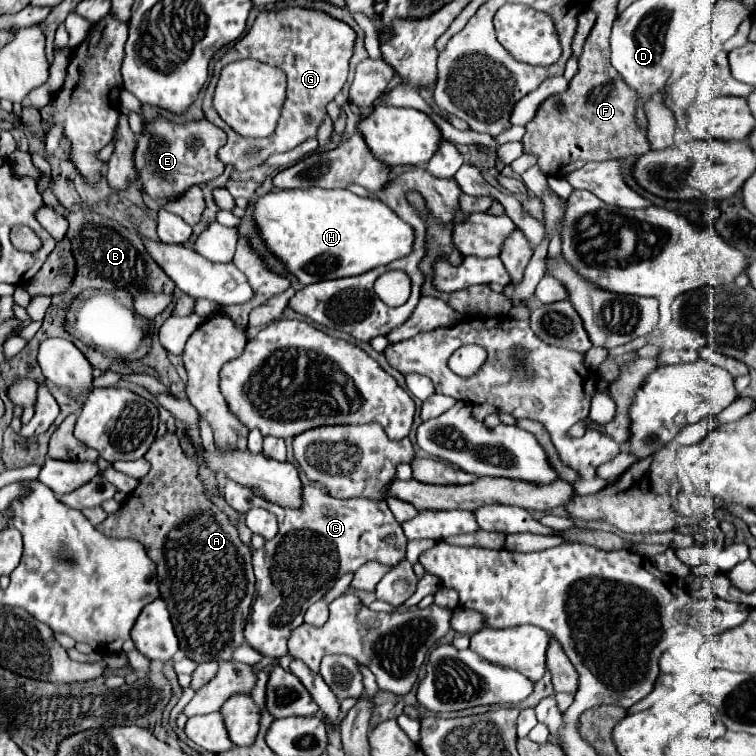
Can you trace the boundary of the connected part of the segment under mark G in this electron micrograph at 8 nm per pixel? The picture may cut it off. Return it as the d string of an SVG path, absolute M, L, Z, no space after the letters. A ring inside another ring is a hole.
M285 8L281 12L261 12L251 26L251 30L233 44L233 48L215 64L215 68L223 68L225 62L253 58L269 66L277 66L287 76L287 106L281 112L277 122L277 130L269 138L245 138L239 134L227 134L227 144L219 150L219 160L225 164L233 164L237 172L249 170L247 166L261 166L265 158L275 152L287 152L305 142L307 138L317 134L317 128L325 116L325 106L341 92L347 74L349 60L353 54L355 32L317 10L303 8ZM251 150L255 150L253 160Z

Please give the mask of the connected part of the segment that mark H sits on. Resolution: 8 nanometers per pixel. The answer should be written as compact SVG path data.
M273 190L255 202L253 222L257 224L259 236L265 248L293 274L303 286L321 280L333 280L343 276L357 276L371 268L385 266L411 252L413 228L405 224L389 206L377 202L377 198L361 198L349 190Z

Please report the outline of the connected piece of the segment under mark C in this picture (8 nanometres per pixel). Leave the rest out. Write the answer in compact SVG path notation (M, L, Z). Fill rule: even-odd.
M223 478L223 496L241 514L251 508L265 508L279 520L275 546L263 546L263 550L253 552L257 596L245 624L247 644L267 658L287 654L289 632L303 622L307 608L319 602L343 574L355 572L365 562L379 562L391 568L405 558L407 540L387 502L365 498L337 500L317 486L307 486L305 508L289 510L269 504L269 500L255 496L249 488L229 478Z

